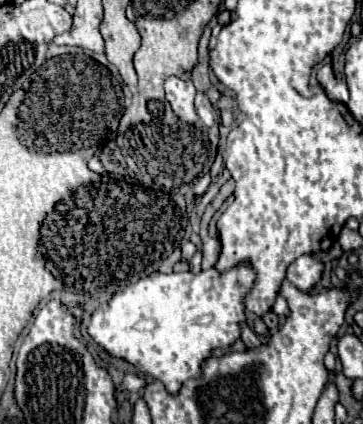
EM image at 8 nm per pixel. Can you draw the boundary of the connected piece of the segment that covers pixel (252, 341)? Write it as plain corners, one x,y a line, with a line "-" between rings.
242,327
242,341
246,343
246,347
248,349
256,349
256,347
260,347
262,343
260,343
260,339
258,339
258,335
250,329
250,327

